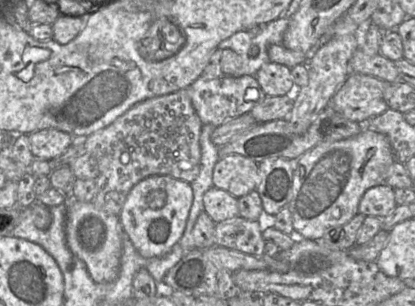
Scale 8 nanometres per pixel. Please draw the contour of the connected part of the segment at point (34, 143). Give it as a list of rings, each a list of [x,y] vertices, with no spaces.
[[[42,129],[29,134],[30,150],[35,159],[51,160],[62,154],[74,136],[57,130]]]

